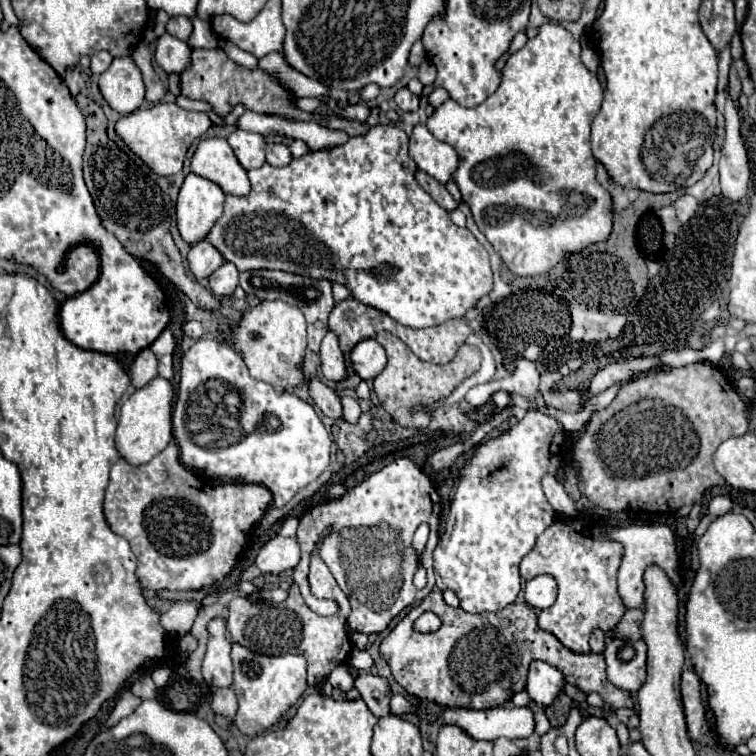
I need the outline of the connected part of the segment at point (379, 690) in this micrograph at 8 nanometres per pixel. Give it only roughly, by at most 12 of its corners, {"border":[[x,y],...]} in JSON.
{"border":[[359,674],[355,688],[375,716],[389,714],[389,682]]}

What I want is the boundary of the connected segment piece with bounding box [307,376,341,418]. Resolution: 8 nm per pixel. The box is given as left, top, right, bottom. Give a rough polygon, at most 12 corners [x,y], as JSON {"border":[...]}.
{"border":[[315,376],[307,382],[313,402],[325,416],[339,418],[341,402],[335,390]]}

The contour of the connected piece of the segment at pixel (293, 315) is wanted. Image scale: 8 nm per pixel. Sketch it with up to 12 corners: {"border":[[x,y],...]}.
{"border":[[263,300],[225,336],[255,380],[303,382],[305,318]]}

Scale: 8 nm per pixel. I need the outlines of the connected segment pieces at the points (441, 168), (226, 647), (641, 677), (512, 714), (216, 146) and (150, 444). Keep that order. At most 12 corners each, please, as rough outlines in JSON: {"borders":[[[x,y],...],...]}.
{"borders":[[[423,124],[413,128],[409,156],[441,184],[459,162],[449,144]],[[225,618],[207,626],[211,638],[203,658],[207,686],[233,684],[231,642]],[[609,638],[607,678],[637,692],[647,676],[643,640]],[[403,694],[399,716],[459,726],[475,740],[527,738],[535,730],[531,708],[443,708],[431,714]],[[225,138],[201,140],[191,170],[225,194],[251,192]],[[155,378],[119,412],[115,448],[143,466],[173,440],[173,386]]]}

